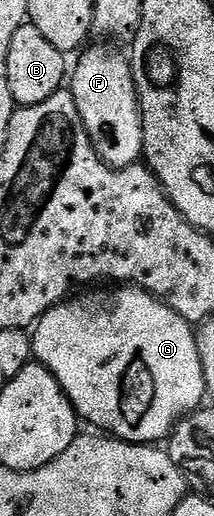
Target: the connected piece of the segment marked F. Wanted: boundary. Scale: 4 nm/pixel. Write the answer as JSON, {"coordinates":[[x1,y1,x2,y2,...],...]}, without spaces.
{"coordinates":[[89,45,79,55,81,58,77,60,76,66,74,62,70,70,70,89,74,96,74,104,78,104,78,116,82,116,96,155,107,166,121,170,127,166,137,165,144,156,144,129,140,115,140,101,129,55,119,54,112,47,115,45,100,45,104,46]]}

